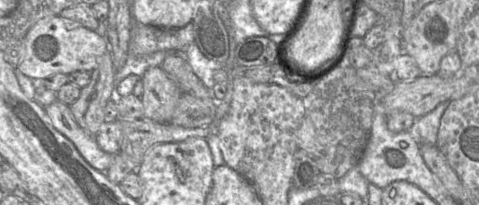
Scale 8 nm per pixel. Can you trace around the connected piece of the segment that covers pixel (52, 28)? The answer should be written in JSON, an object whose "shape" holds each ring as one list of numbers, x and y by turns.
{"shape":[[50,16,36,23,27,33,25,54,16,70,32,80,76,71,94,71,102,57,109,52,106,38,80,23,72,23,61,16]]}

